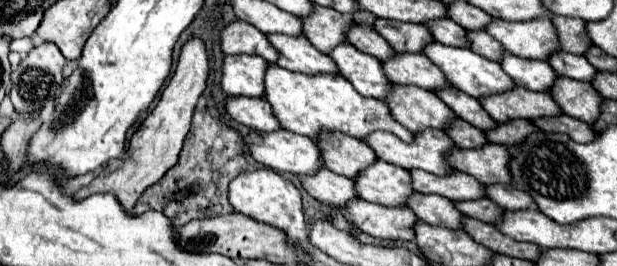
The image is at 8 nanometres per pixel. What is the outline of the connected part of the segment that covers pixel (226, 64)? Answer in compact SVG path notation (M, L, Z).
M224 56L220 88L228 96L264 96L266 60L260 56Z

